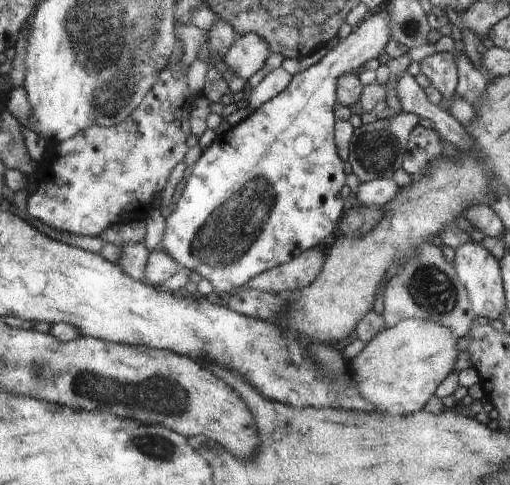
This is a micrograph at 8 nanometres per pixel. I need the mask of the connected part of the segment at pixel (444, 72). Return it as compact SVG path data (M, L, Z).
M441 52L425 57L421 63L421 73L442 97L451 99L458 84L457 63L453 52Z

